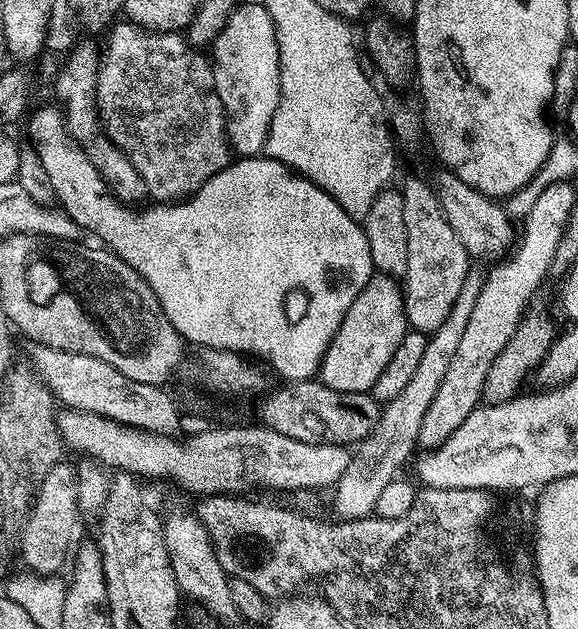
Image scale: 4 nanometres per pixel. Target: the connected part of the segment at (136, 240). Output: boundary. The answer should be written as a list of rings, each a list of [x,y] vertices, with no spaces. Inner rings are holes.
[[[55,104],[52,105],[42,106],[32,118],[29,116],[27,121],[29,120],[28,137],[33,141],[29,142],[34,146],[38,159],[42,161],[42,167],[46,167],[46,175],[50,178],[50,187],[55,200],[59,202],[64,212],[70,215],[70,219],[80,225],[81,230],[88,232],[89,229],[94,236],[101,237],[115,256],[119,257],[121,261],[125,261],[130,267],[134,267],[138,271],[138,275],[142,275],[142,279],[146,279],[146,283],[154,291],[158,303],[162,303],[162,311],[166,311],[166,319],[170,319],[170,323],[174,323],[176,332],[190,341],[192,337],[193,343],[204,349],[229,349],[231,353],[251,355],[253,358],[261,357],[261,359],[256,359],[261,362],[269,361],[273,371],[278,376],[284,377],[280,379],[285,382],[313,380],[319,374],[322,359],[326,355],[338,327],[342,327],[342,319],[346,315],[346,311],[350,311],[350,303],[354,303],[354,299],[358,299],[362,287],[366,287],[366,283],[370,283],[374,276],[370,259],[370,243],[364,234],[363,224],[354,220],[350,215],[346,215],[346,211],[342,211],[340,204],[330,195],[326,195],[326,191],[322,191],[322,187],[318,187],[310,179],[292,172],[280,161],[275,161],[267,155],[240,157],[233,160],[183,203],[152,203],[149,209],[133,207],[109,193],[108,185],[101,177],[98,167],[94,167],[94,163],[86,155],[86,151],[81,145],[77,145],[69,135],[63,112]]]

